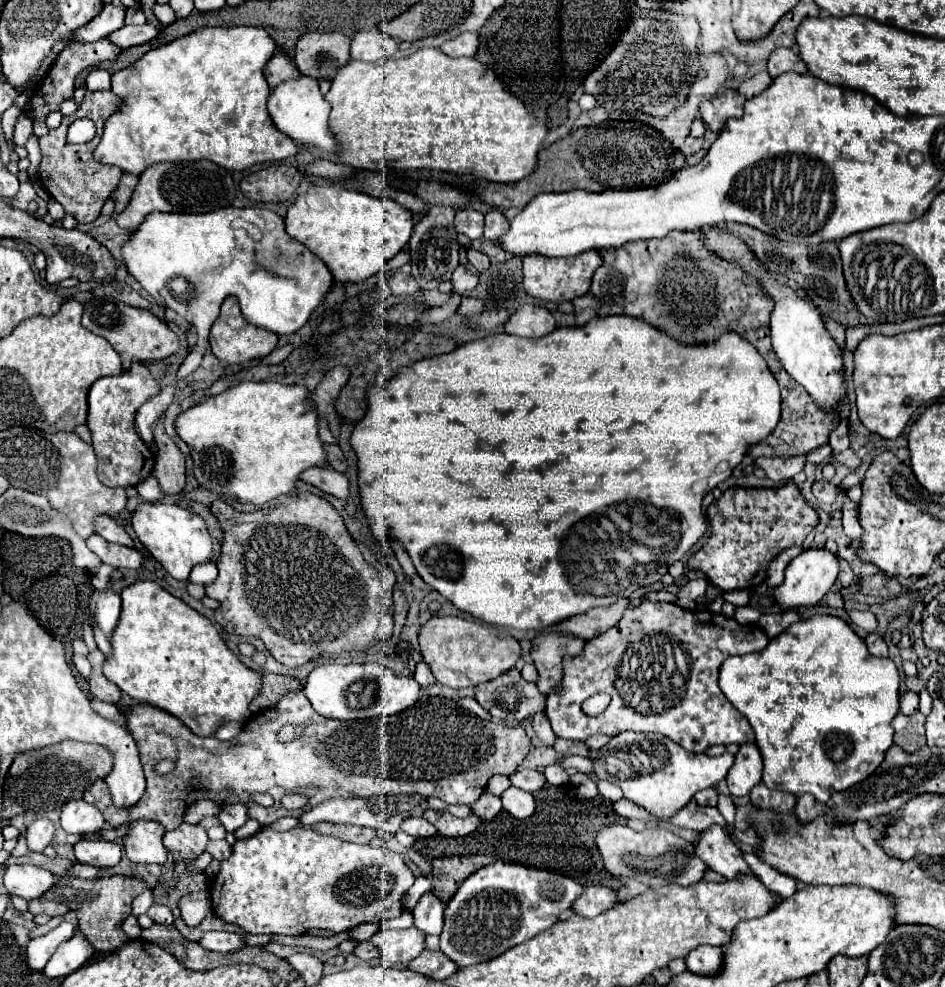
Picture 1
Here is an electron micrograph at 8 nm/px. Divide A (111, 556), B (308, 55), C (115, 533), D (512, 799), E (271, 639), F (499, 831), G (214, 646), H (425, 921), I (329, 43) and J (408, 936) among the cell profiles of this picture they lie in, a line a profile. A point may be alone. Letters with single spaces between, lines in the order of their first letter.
A
B I
C
D
E
F
G
H
J

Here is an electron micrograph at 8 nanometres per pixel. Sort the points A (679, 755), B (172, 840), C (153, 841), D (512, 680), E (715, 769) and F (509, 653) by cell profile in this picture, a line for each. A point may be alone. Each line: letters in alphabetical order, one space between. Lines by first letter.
A E
B
C
D
F

